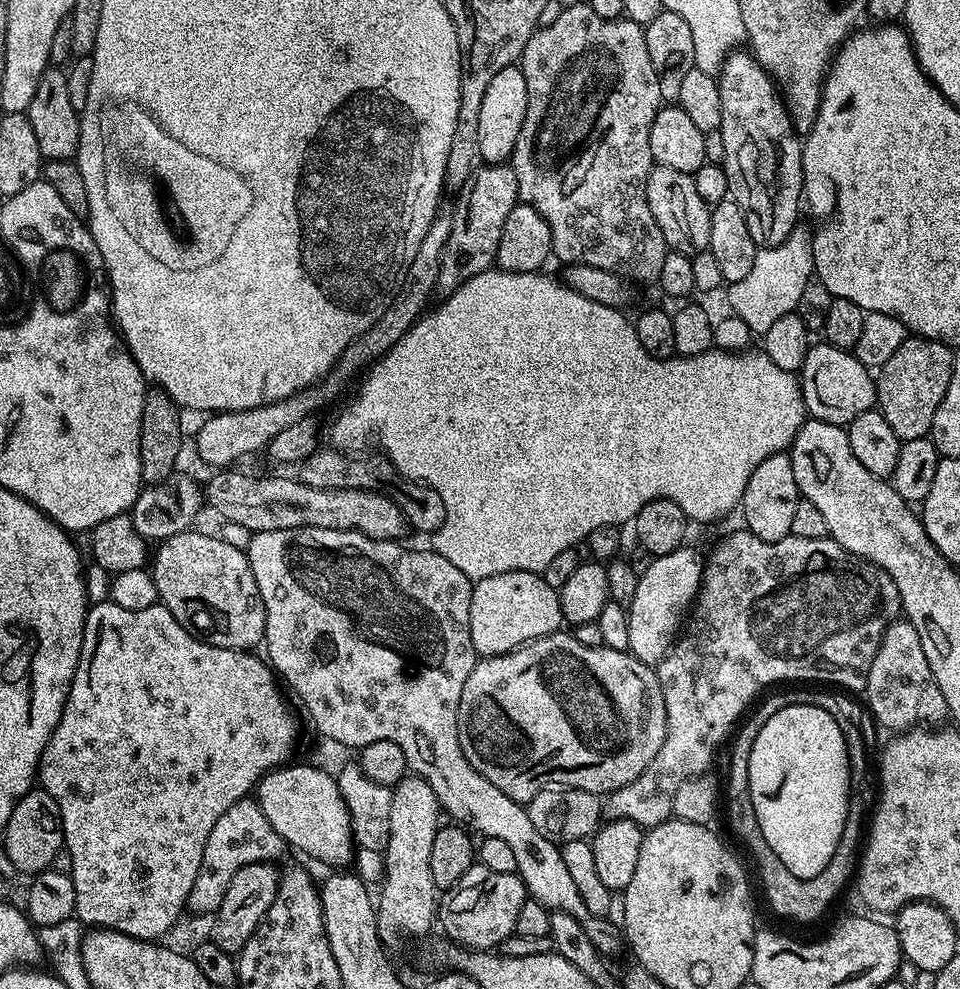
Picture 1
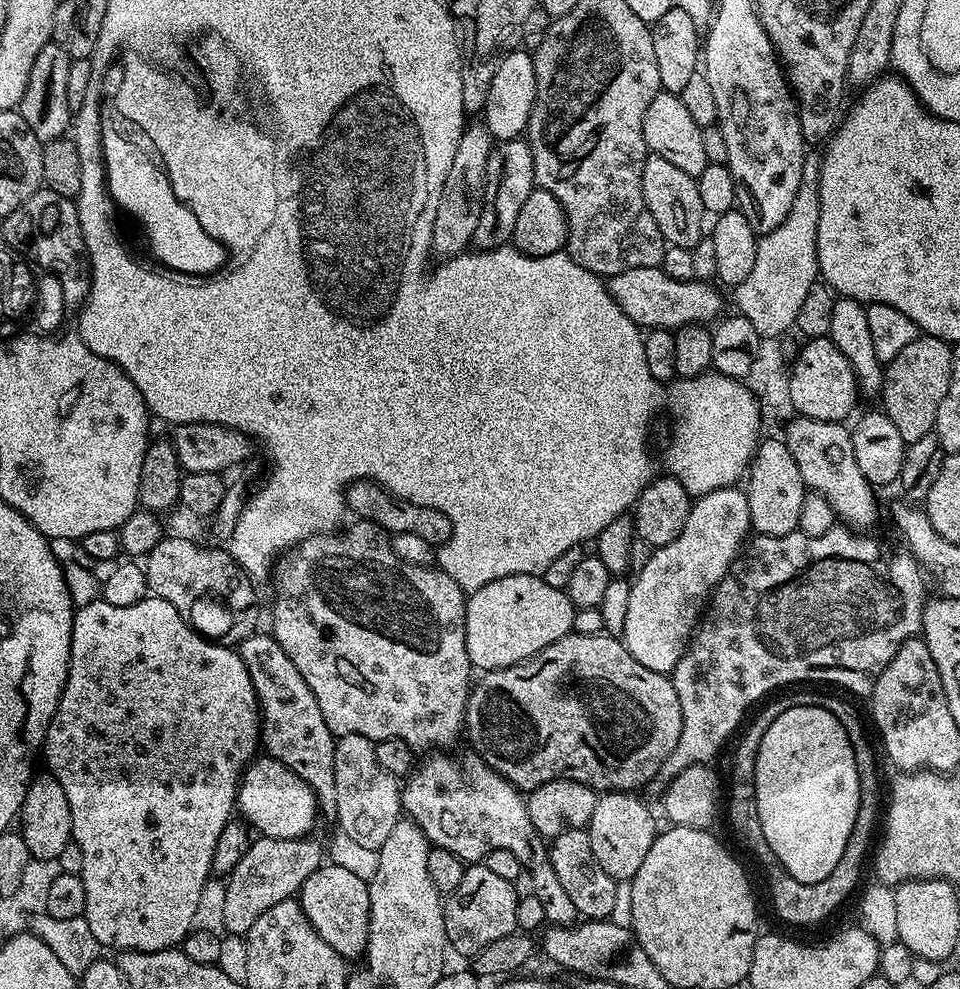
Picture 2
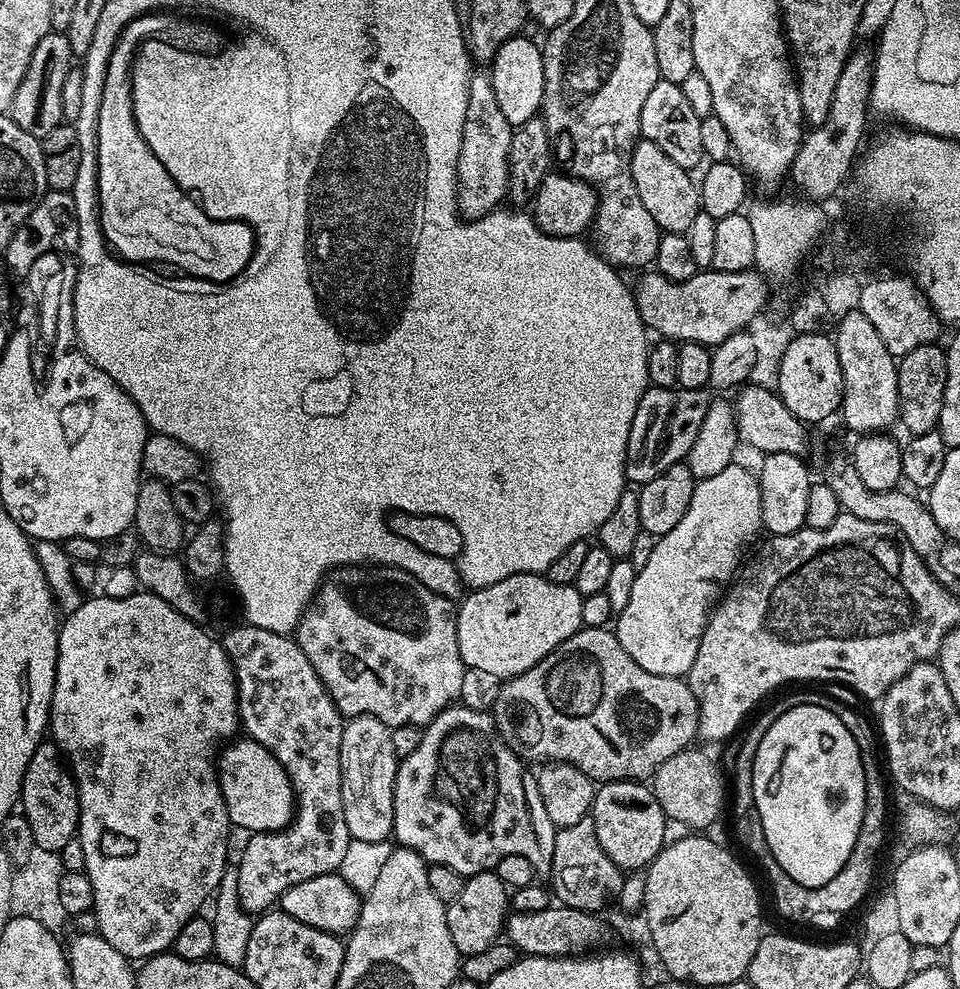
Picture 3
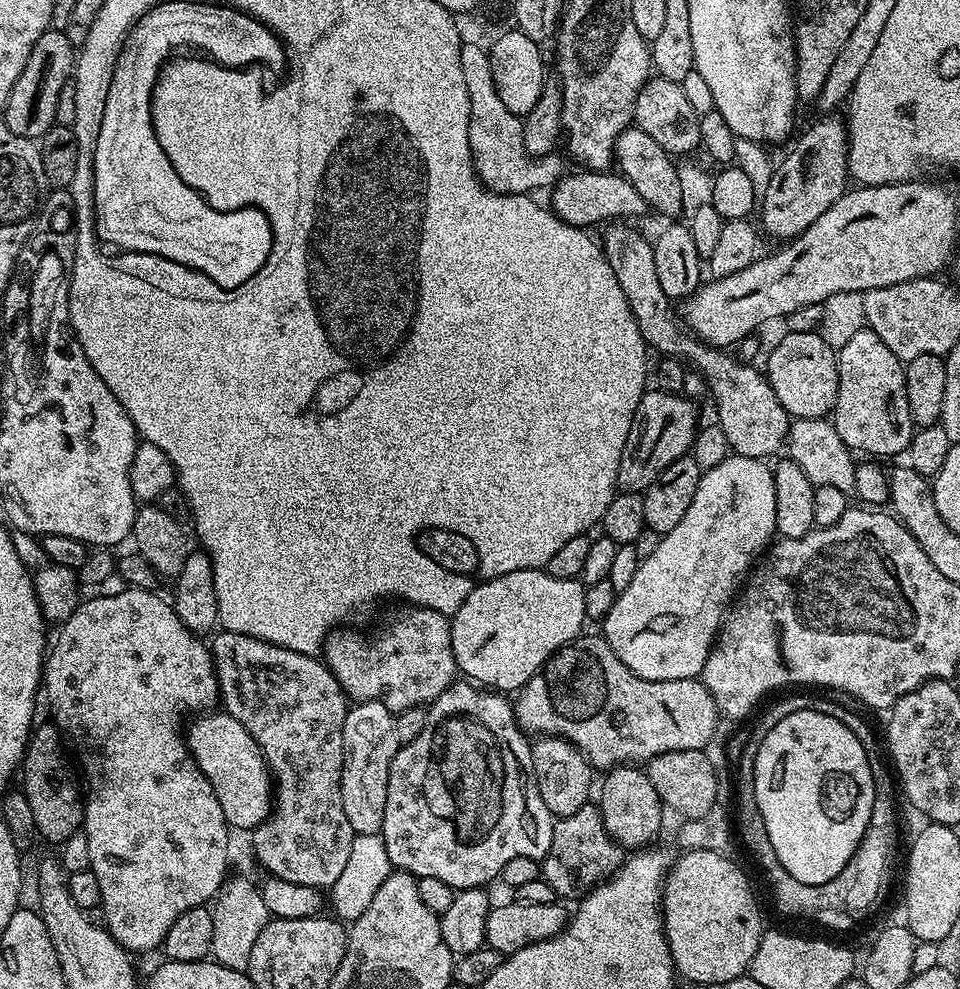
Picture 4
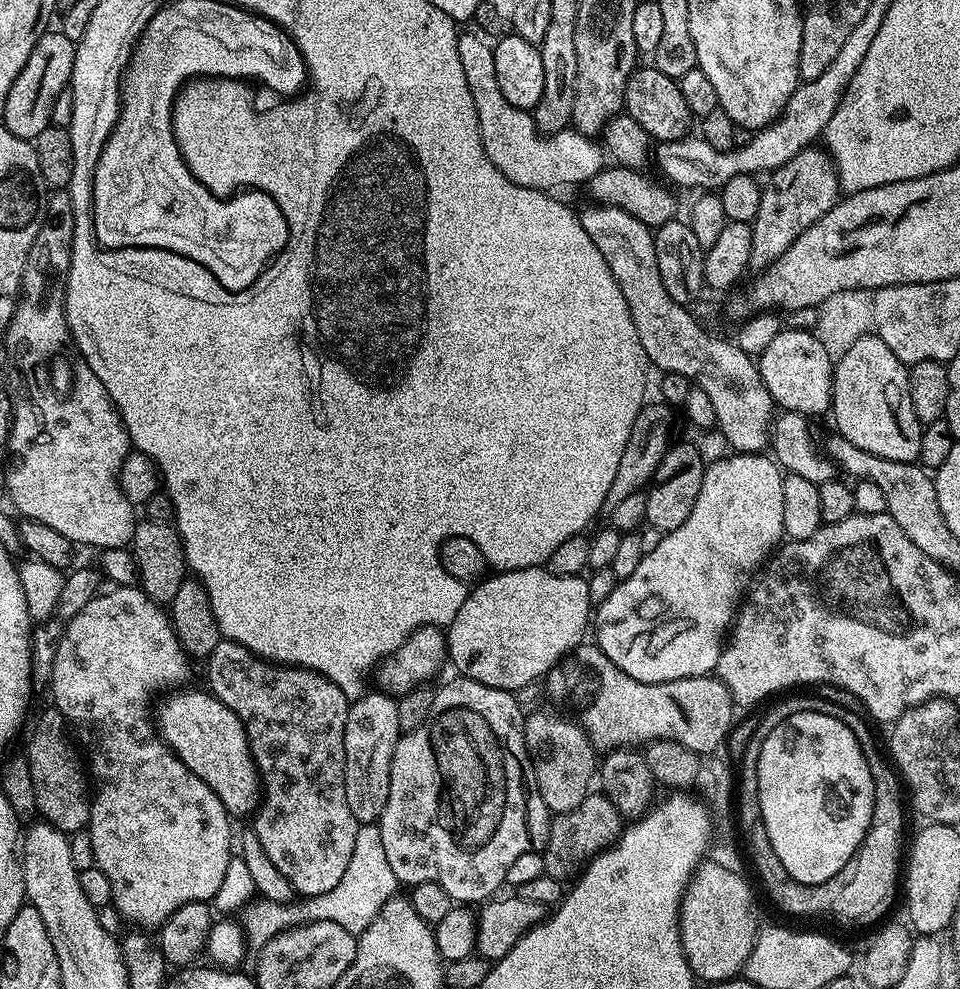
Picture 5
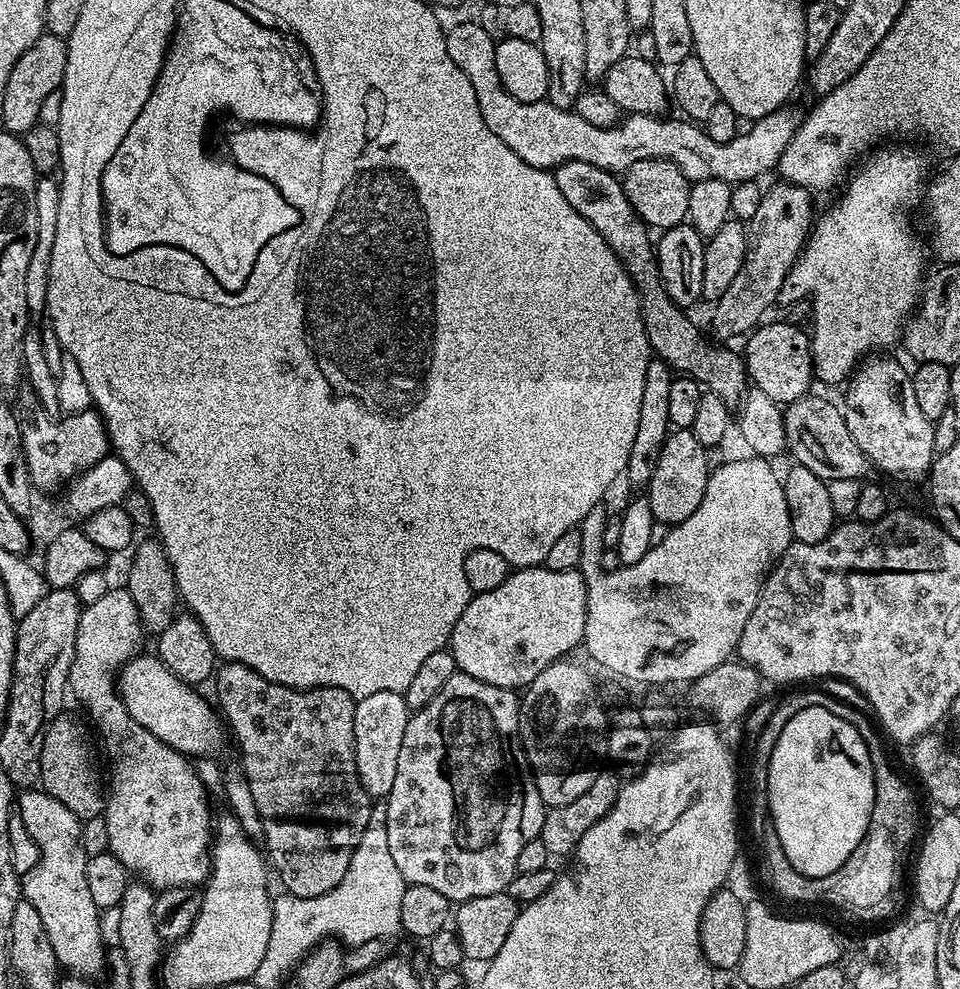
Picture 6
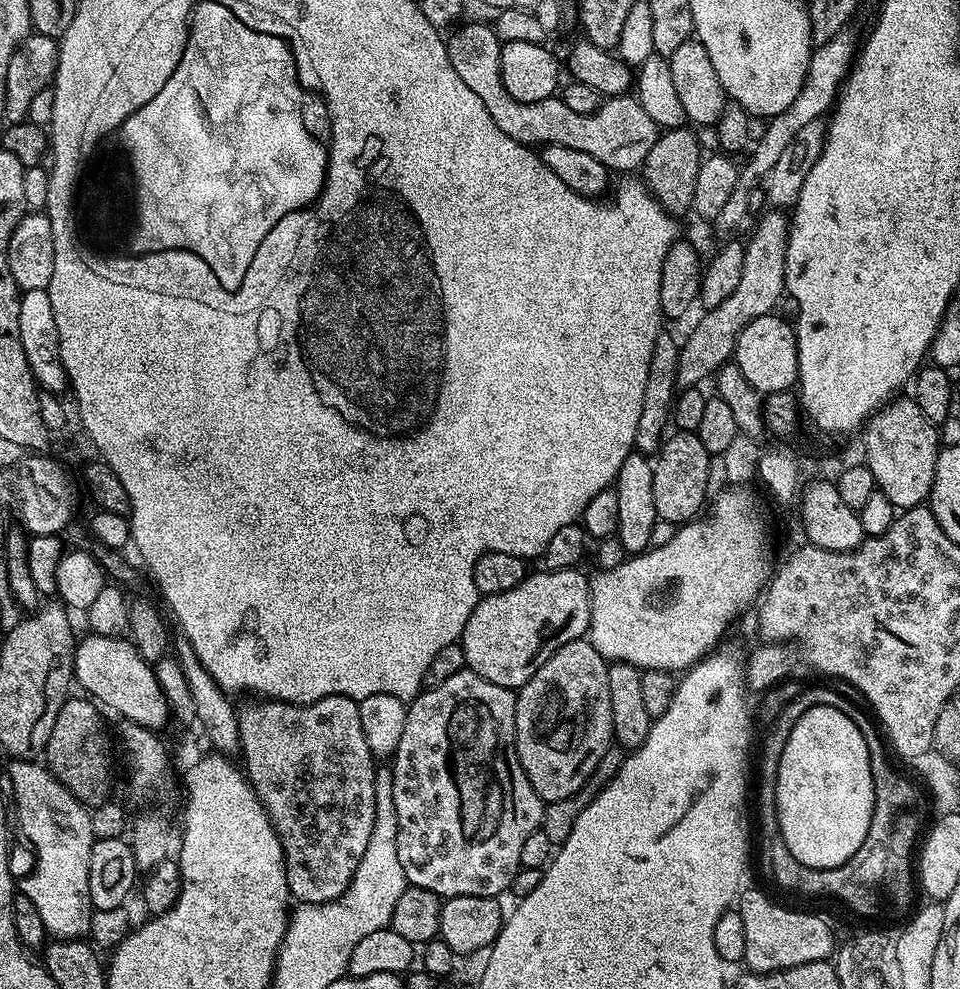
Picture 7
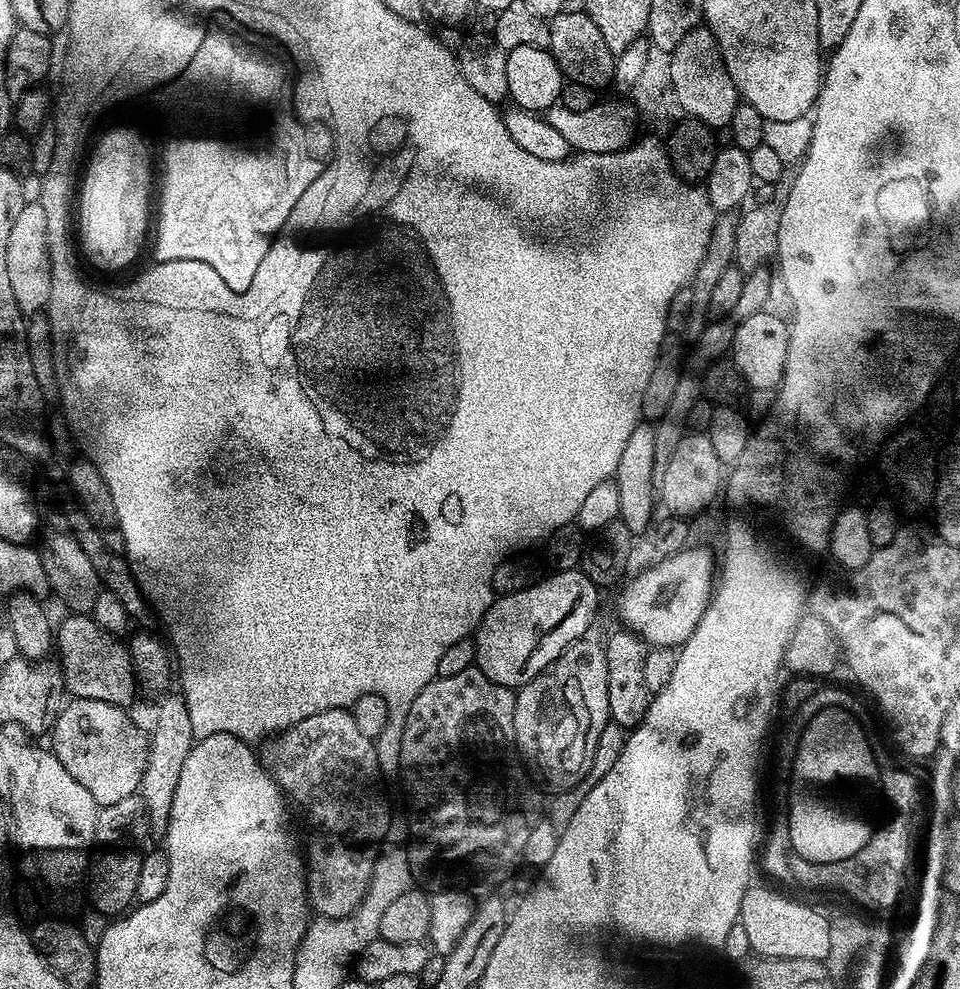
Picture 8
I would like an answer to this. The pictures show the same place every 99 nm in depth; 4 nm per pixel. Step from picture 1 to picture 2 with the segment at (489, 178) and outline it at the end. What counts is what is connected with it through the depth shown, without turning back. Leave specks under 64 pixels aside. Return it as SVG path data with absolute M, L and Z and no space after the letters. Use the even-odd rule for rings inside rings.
M522 138L501 141L493 147L485 171L490 174L494 172L494 182L492 186L485 187L486 202L482 204L479 222L476 224L472 240L479 249L491 250L503 247L511 239L518 213L535 188L533 155L530 154L527 141Z

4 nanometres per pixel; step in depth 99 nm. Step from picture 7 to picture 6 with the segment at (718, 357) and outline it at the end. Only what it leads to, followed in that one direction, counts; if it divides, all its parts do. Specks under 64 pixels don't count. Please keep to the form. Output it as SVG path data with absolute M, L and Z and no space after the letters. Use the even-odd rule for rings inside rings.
M776 182L772 189L769 187L765 191L762 202L758 202L758 211L746 224L748 245L742 270L738 270L734 283L720 300L715 301L713 307L716 309L712 312L712 328L721 336L721 341L728 342L731 336L747 337L767 317L764 315L779 298L780 291L783 288L785 291L794 262L804 248L808 233L812 231L812 196L813 193L802 186Z

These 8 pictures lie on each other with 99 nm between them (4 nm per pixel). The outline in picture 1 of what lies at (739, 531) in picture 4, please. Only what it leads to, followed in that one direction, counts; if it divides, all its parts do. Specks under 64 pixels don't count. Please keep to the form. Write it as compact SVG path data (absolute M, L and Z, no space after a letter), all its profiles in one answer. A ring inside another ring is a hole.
M690 546L657 556L641 573L634 598L628 605L629 651L644 664L660 663L672 646L691 606L695 603L704 571L704 558Z

